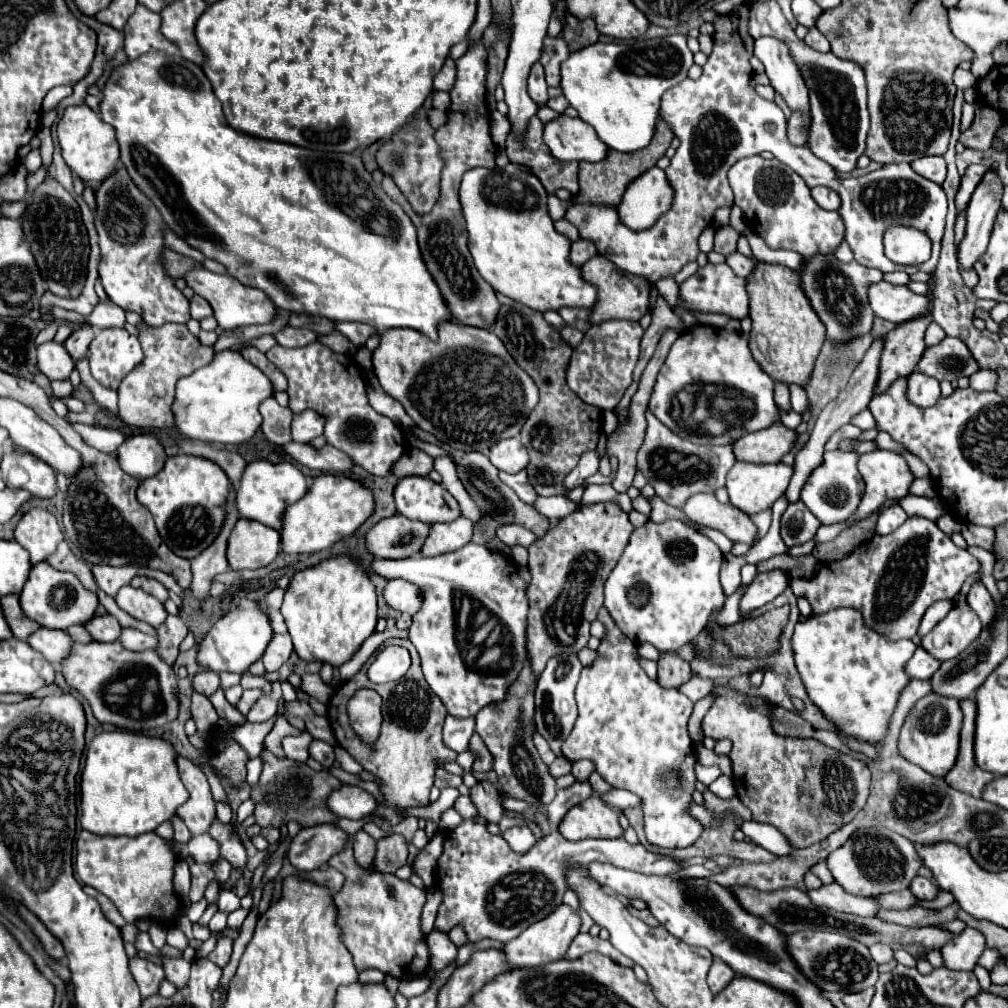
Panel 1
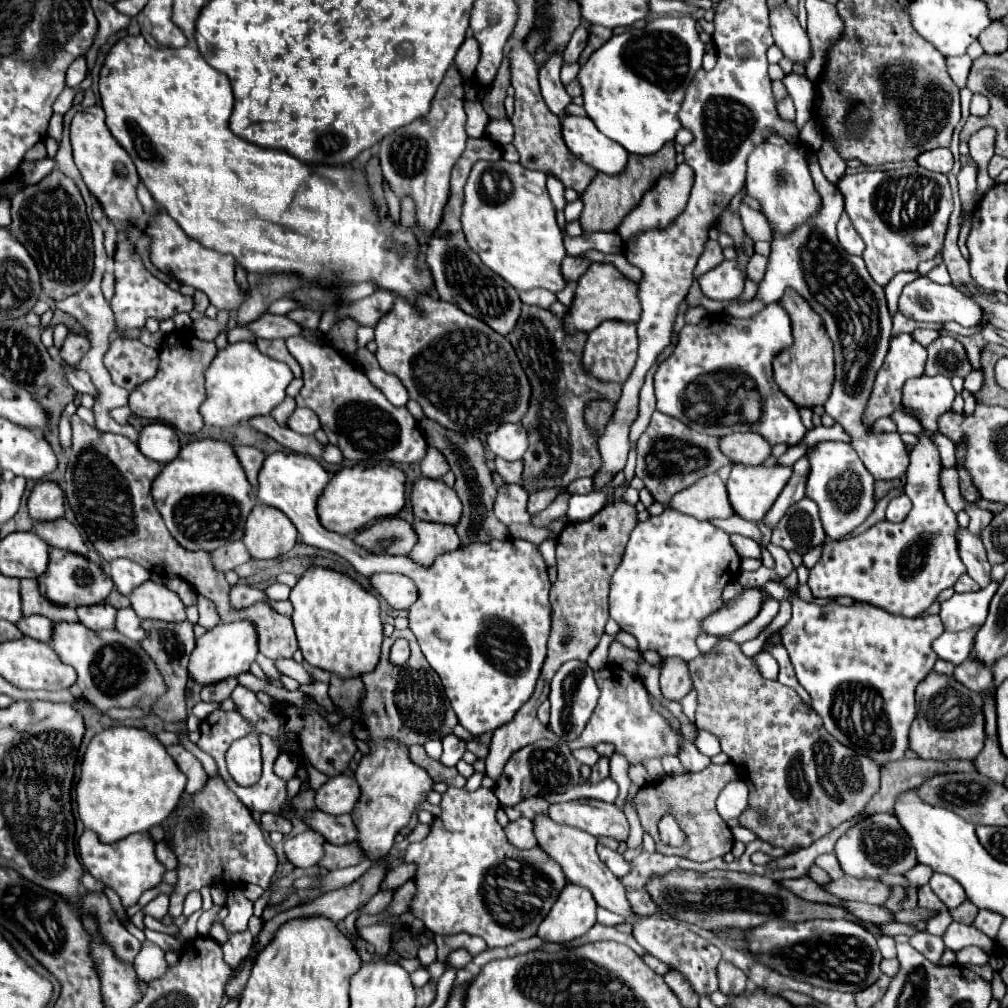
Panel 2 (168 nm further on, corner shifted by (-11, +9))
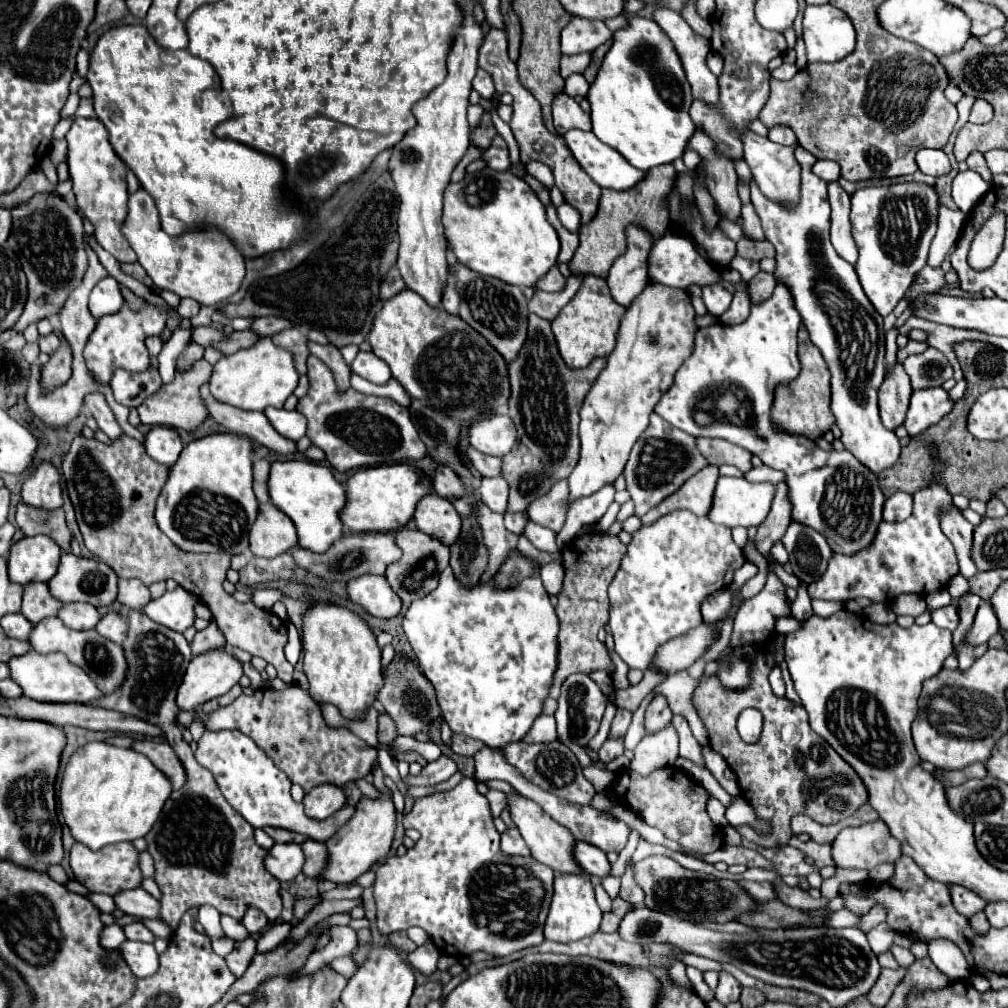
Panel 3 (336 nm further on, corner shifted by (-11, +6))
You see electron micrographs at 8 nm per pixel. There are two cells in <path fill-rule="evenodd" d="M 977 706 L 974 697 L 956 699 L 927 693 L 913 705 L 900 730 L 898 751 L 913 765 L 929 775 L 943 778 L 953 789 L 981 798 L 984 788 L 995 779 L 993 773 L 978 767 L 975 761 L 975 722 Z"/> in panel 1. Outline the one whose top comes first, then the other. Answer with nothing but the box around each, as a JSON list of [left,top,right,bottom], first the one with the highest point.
[[898,693,963,778],[944,697,995,798]]

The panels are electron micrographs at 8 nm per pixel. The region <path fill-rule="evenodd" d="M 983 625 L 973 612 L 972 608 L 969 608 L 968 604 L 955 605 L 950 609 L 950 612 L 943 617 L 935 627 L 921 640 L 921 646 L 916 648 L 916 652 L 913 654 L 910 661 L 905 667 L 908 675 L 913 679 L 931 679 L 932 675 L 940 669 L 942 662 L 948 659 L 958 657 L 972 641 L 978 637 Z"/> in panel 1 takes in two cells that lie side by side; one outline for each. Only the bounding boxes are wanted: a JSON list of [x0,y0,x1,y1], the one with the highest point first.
[[921,604,983,661],[905,646,942,679]]

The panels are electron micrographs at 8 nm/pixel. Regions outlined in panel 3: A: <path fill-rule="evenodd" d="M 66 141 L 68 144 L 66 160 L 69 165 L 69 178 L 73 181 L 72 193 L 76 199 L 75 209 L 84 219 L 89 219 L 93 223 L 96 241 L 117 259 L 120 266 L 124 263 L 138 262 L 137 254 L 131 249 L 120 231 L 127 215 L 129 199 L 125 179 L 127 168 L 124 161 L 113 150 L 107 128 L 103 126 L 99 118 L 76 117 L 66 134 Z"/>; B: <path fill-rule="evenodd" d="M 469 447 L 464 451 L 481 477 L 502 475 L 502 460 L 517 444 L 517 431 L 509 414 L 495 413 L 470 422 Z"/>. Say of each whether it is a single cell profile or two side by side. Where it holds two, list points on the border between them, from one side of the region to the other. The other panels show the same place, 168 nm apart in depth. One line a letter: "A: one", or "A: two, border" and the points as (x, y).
A: one
B: two, border (469, 446), (483, 453), (499, 457)

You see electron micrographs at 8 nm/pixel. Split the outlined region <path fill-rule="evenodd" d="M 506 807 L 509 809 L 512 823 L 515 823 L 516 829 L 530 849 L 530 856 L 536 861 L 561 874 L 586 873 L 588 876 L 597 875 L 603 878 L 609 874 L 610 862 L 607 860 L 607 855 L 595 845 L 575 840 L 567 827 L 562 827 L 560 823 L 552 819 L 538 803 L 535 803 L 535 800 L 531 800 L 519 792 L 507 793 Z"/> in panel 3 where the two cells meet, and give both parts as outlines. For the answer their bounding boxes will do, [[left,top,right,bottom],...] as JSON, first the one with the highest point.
[[506,793,584,874],[574,840,610,878]]

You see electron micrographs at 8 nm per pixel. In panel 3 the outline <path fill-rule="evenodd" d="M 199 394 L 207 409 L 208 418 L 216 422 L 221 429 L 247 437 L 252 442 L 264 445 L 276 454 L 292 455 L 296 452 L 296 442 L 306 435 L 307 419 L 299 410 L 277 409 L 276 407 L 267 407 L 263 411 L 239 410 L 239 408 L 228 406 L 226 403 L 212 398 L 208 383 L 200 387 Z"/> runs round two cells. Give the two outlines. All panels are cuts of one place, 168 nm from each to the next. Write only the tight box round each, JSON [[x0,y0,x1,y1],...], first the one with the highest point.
[[199,383,296,456],[262,407,307,442]]

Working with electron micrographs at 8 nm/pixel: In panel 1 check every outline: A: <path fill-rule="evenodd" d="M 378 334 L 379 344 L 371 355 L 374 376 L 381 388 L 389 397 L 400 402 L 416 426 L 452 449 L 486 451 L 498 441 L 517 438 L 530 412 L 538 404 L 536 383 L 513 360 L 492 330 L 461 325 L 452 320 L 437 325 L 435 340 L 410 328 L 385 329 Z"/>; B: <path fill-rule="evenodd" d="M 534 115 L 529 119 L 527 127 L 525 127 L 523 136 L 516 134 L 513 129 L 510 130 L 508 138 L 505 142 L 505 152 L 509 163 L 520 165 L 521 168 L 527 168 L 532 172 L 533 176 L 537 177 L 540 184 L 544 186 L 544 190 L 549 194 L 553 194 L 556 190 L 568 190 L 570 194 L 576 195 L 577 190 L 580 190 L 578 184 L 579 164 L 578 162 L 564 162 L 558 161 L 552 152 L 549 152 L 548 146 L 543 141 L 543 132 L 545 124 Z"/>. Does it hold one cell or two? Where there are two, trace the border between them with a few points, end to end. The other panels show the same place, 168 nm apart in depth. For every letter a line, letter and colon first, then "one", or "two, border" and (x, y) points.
A: one
B: one

